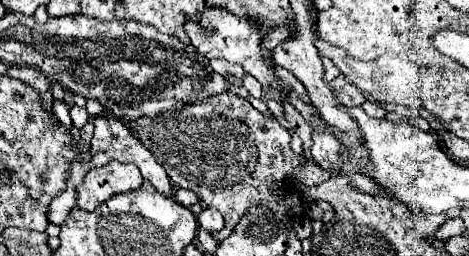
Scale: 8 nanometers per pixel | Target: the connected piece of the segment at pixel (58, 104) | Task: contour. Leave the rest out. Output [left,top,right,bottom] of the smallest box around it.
[52,101,72,131]

